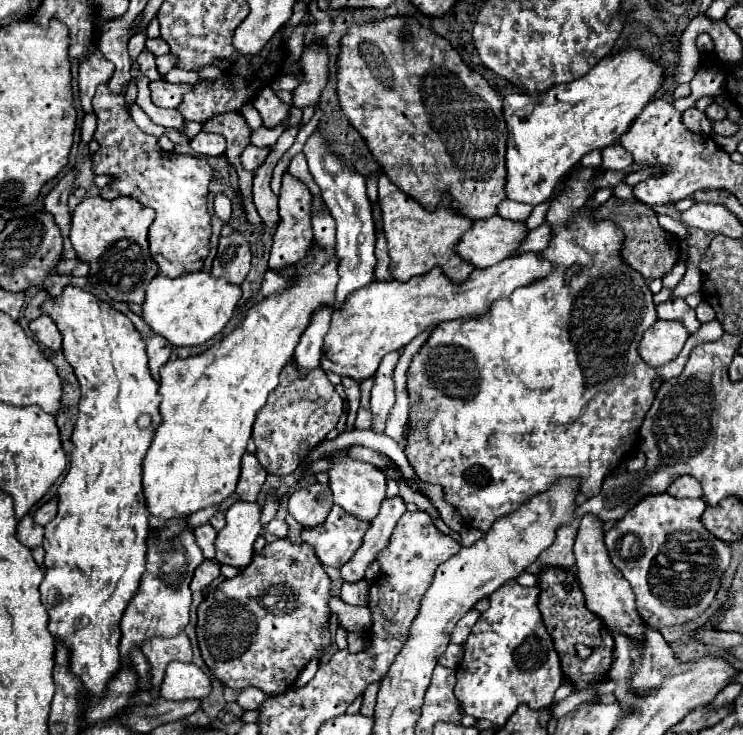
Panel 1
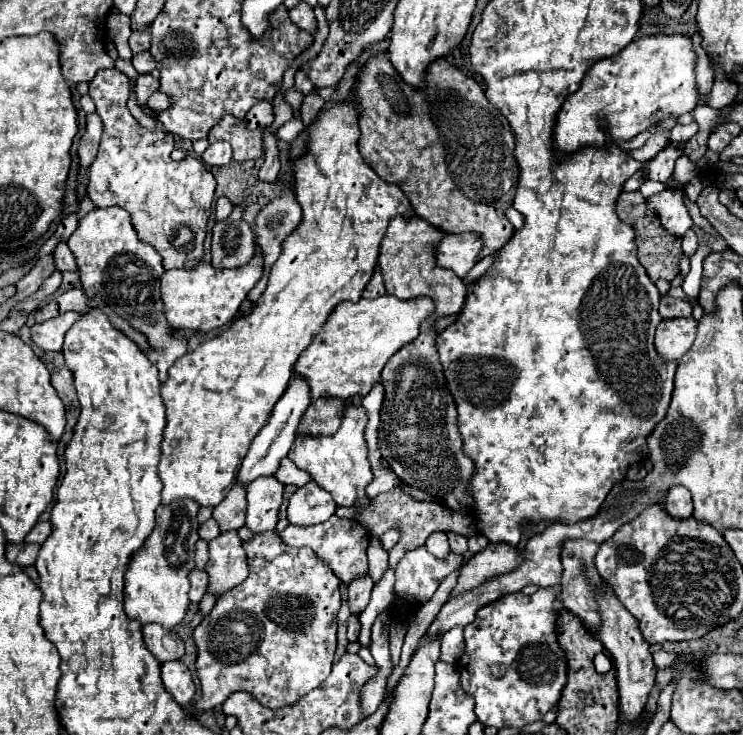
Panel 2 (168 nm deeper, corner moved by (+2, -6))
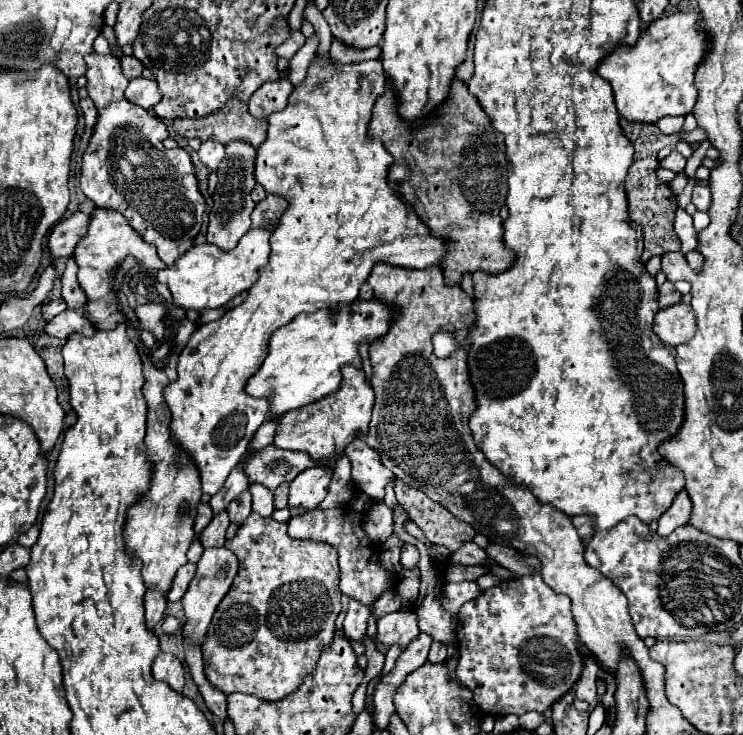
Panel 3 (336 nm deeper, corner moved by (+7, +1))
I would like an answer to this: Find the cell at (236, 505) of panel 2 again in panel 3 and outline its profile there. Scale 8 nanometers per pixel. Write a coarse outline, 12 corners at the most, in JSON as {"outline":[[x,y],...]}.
{"outline":[[227,510],[213,516],[199,536],[205,548],[223,546],[229,526]]}

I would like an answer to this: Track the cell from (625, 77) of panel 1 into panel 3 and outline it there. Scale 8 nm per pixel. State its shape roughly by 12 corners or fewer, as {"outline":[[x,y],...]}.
{"outline":[[697,12],[657,18],[599,62],[621,118],[689,114]]}

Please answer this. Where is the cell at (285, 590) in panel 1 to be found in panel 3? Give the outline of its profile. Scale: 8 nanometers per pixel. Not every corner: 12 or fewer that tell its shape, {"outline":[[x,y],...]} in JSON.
{"outline":[[255,512],[201,646],[223,694],[293,694],[333,640],[337,552]]}

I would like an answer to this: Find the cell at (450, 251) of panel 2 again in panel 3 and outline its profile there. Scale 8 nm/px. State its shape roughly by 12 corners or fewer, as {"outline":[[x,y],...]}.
{"outline":[[379,60],[311,62],[255,178],[289,206],[243,304],[163,396],[213,496],[269,402],[275,330],[353,302],[431,236],[367,136]]}

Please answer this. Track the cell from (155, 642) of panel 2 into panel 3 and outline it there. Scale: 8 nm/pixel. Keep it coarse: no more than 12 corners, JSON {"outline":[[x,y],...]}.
{"outline":[[157,590],[145,592],[149,630],[163,620],[167,600]]}

